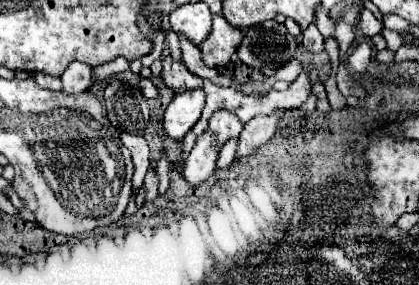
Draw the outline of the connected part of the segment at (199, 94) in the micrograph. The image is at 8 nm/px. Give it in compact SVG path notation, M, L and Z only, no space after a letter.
M202 87L176 93L172 103L164 113L164 129L172 139L184 139L184 135L198 123L206 103L206 93Z

